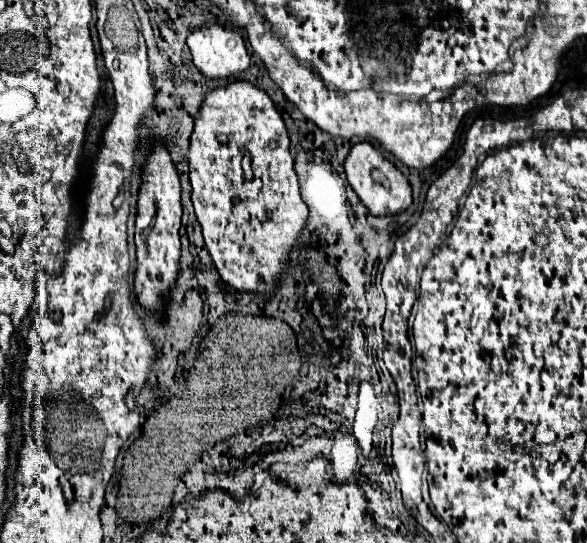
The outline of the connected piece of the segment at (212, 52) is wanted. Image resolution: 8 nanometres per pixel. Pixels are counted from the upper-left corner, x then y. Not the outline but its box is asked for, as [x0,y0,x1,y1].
[188,24,250,78]

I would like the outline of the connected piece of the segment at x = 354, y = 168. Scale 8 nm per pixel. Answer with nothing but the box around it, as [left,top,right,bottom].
[346,142,412,216]

